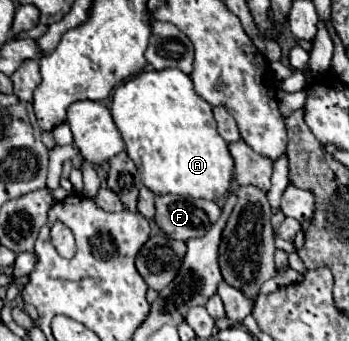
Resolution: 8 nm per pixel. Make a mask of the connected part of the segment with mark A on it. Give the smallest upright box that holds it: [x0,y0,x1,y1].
[110,68,234,200]

